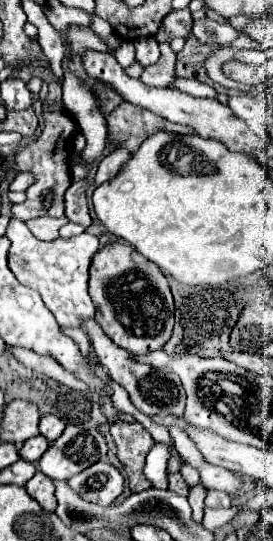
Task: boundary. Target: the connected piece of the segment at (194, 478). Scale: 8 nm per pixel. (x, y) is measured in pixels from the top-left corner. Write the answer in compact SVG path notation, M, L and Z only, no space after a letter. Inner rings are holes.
M182 460L182 468L180 468L180 474L186 478L186 482L188 482L188 486L196 486L196 484L200 484L200 474L198 474L198 470L194 470L190 464L186 464L184 460Z

